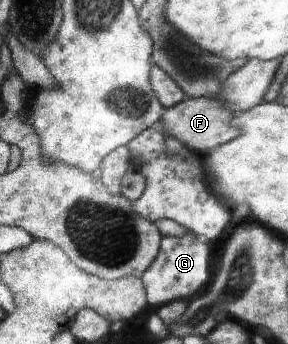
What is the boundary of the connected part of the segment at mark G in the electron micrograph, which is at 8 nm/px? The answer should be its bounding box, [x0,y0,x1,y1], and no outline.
[142,231,208,309]

